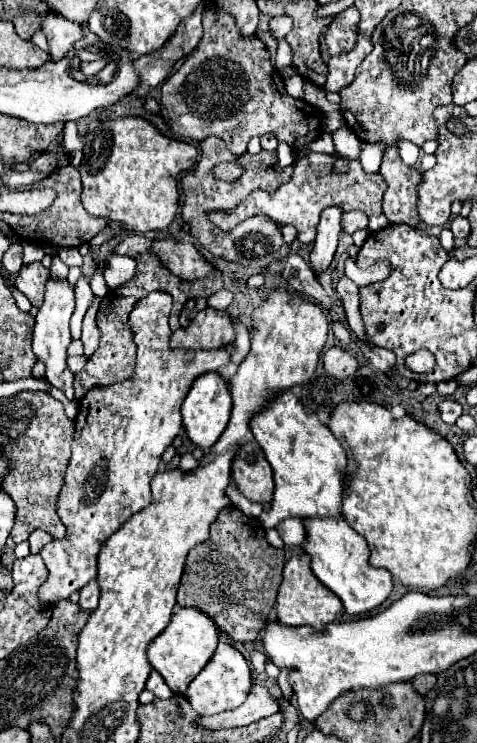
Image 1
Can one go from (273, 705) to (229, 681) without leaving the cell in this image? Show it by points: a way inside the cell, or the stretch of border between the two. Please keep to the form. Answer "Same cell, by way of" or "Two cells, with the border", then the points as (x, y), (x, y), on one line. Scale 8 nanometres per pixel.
Two cells, with the border (200, 717), (214, 716), (219, 712), (226, 712), (238, 708), (247, 699), (248, 693), (250, 692), (252, 686), (252, 682)

